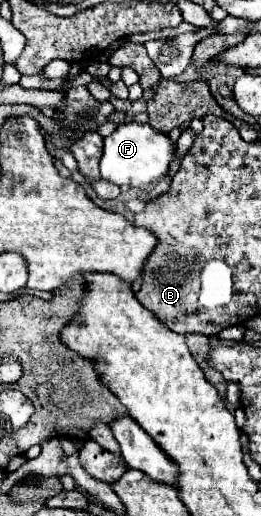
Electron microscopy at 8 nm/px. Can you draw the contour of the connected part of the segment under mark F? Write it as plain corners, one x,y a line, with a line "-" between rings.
121,124
117,130
105,138
103,158
99,162
101,176
117,186
131,186
131,188
145,188
171,172
171,166
183,160
177,154
177,142
173,142
165,132
155,130
149,124

